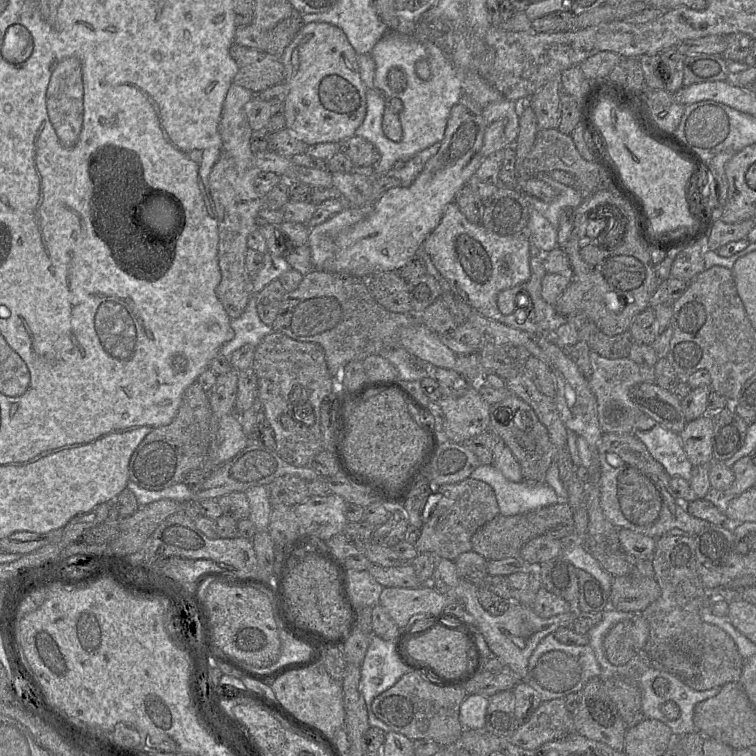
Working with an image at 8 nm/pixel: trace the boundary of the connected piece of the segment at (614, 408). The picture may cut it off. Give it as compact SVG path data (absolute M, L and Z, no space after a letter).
M590 351L589 360L592 373L587 379L592 393L596 397L599 426L605 433L632 434L633 426L643 414L629 397L629 390L638 383L655 383L655 369L639 365L629 359L608 359Z

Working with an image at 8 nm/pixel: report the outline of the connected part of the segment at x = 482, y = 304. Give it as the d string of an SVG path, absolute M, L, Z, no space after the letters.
M453 201L446 206L439 224L424 240L421 249L429 255L455 294L473 309L486 318L521 329L517 321L518 310L529 304L528 295L516 296L516 309L509 315L502 314L498 309L497 296L502 290L523 286L530 278L529 237L526 230L510 236L498 235L480 223L469 222Z

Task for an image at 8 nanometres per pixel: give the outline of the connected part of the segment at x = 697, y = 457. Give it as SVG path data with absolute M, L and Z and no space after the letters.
M707 414L687 422L679 433L682 447L693 466L710 465L714 462L712 435L712 417Z

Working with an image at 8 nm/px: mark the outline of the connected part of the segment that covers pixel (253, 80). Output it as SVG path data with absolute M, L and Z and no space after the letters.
M235 43L230 47L229 54L238 67L233 83L254 95L284 82L284 67L279 57Z

